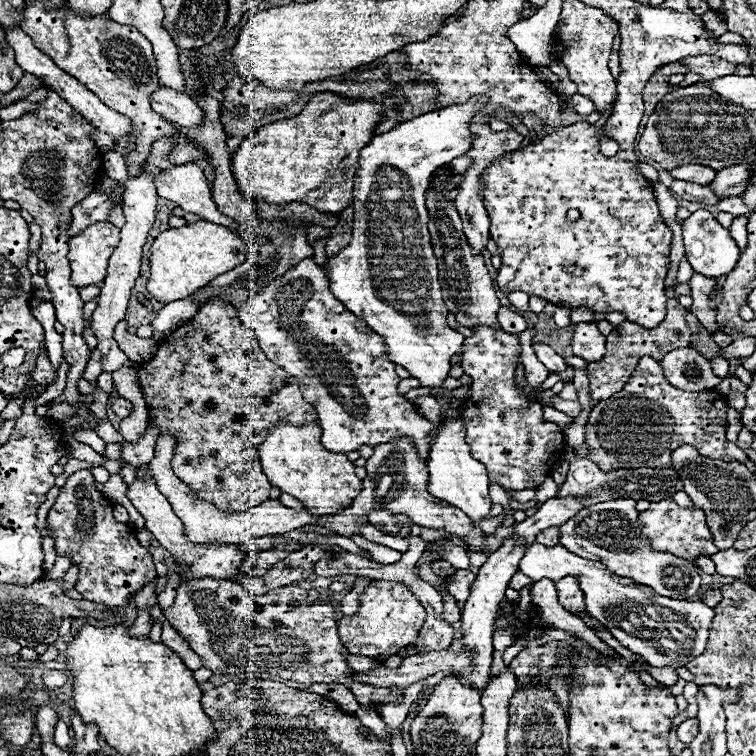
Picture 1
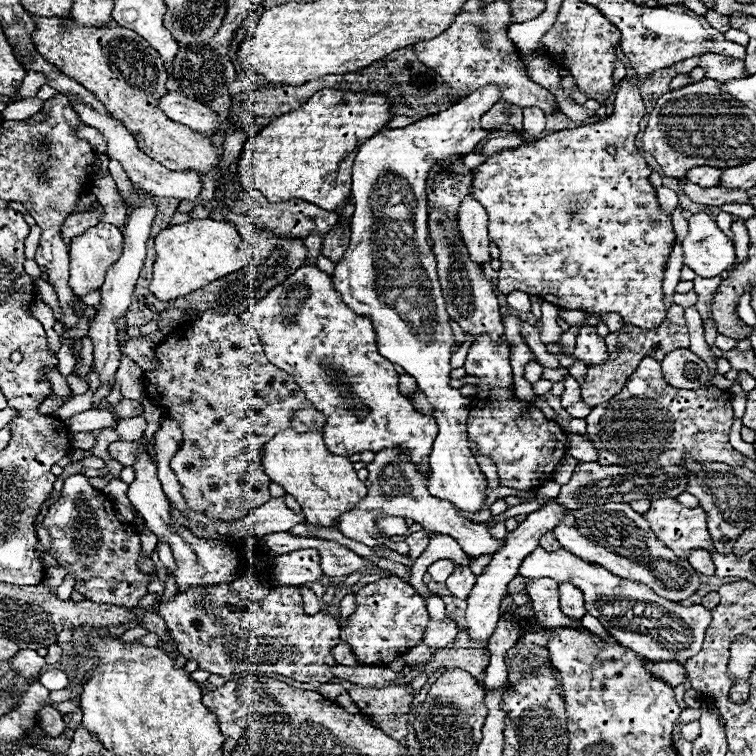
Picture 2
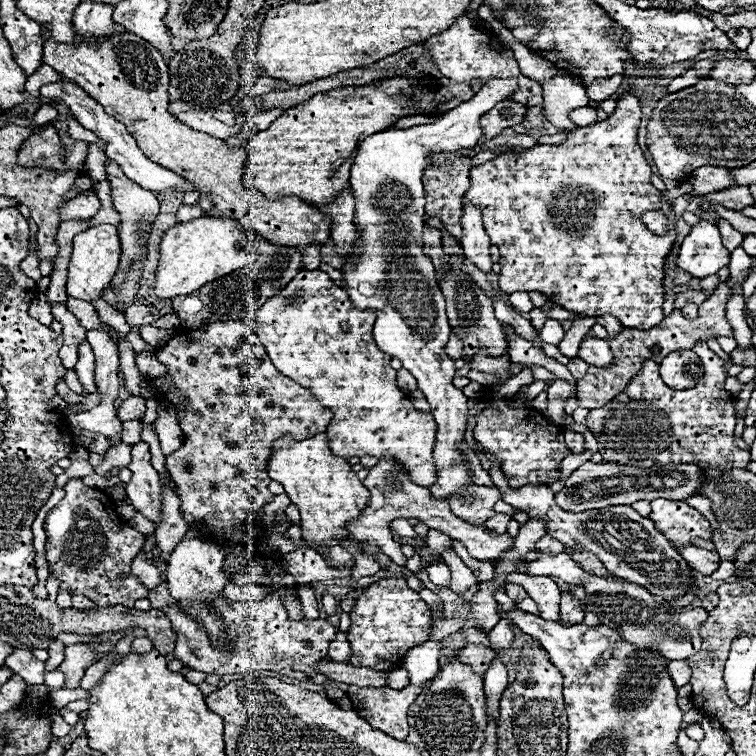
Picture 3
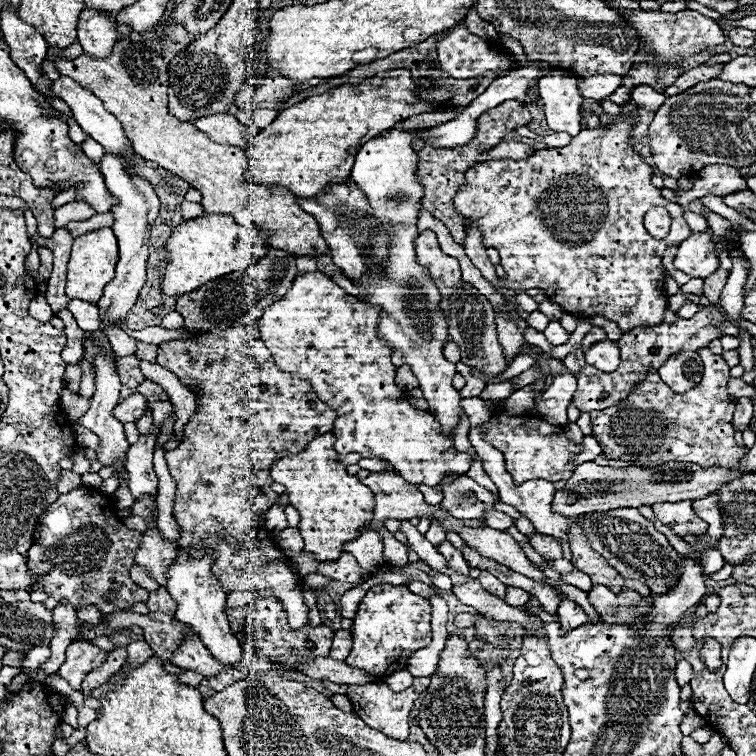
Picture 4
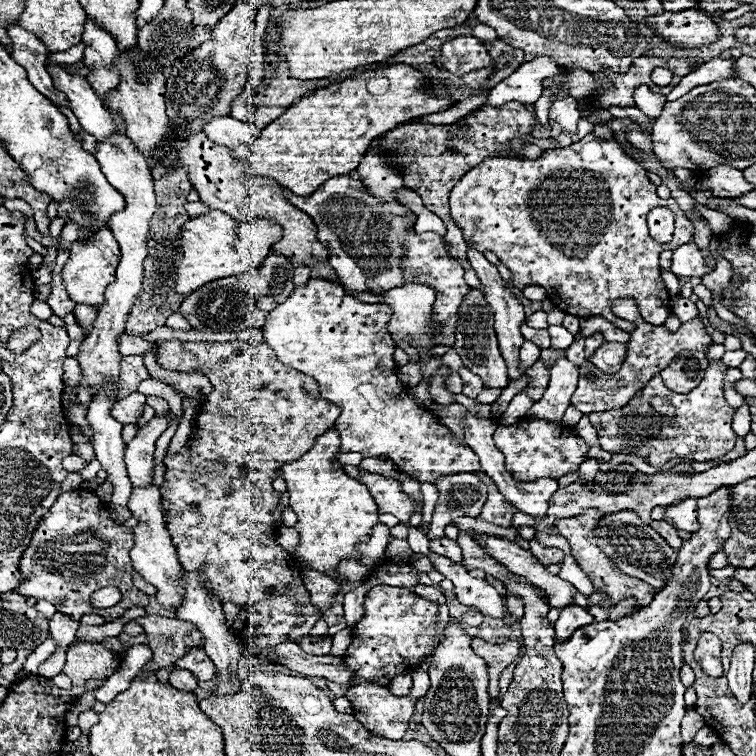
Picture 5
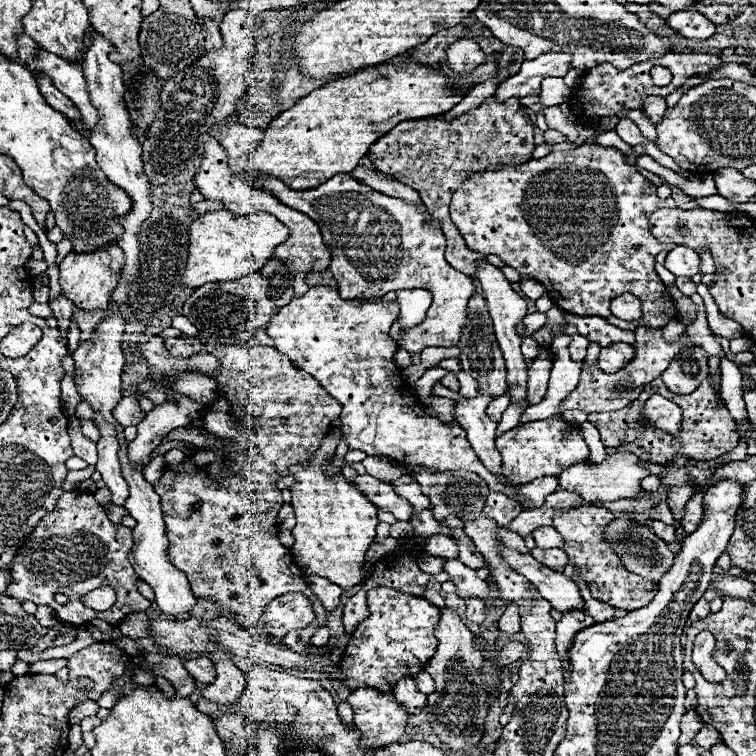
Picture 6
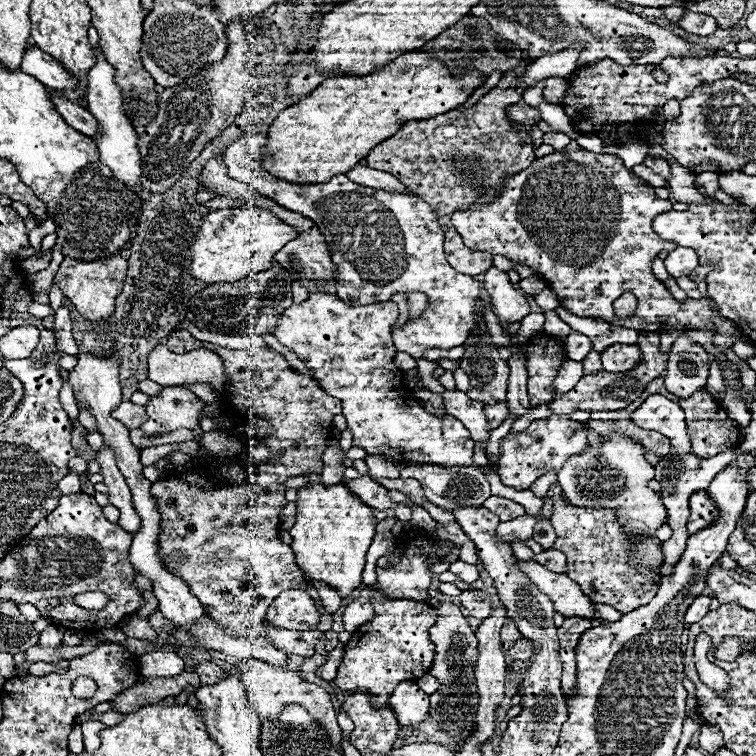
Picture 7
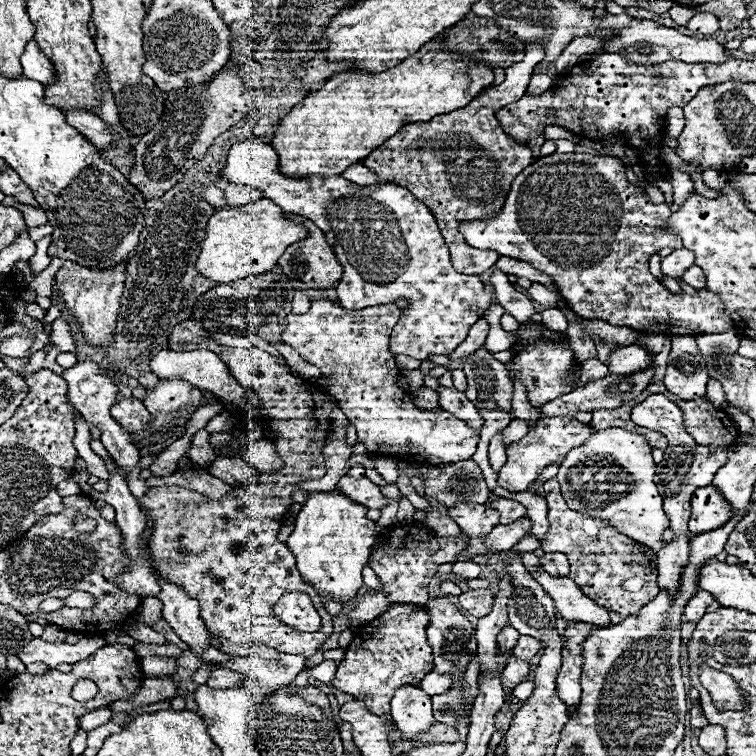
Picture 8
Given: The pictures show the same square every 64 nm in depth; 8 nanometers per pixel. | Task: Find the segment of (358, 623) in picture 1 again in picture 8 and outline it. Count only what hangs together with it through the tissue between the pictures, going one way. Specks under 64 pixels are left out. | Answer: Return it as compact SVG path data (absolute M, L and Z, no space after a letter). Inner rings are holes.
M392 604L384 614L380 614L376 620L372 620L368 626L360 628L360 632L354 636L354 640L346 648L346 658L342 660L342 664L338 664L334 680L330 684L334 688L338 688L340 692L352 694L354 698L362 700L372 714L376 714L380 718L388 718L392 722L392 718L390 718L392 694L402 686L420 686L422 678L434 670L432 648L426 642L426 626L428 626L428 622L430 622L430 618L428 618L428 614L424 612L422 606L416 606L416 604Z

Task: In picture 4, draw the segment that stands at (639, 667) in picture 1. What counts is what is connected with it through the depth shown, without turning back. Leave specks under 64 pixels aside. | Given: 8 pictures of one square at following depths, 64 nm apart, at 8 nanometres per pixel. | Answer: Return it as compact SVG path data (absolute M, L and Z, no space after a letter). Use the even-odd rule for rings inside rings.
M680 658L676 666L676 680L680 682L680 686L688 686L692 680L692 666L684 658Z

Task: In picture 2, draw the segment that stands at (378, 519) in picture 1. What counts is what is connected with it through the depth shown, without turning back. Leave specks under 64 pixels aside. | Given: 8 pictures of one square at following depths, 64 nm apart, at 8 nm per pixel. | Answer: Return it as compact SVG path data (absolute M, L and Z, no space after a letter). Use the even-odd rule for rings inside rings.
M380 518L376 524L386 536L406 536L406 534L410 534L404 518Z

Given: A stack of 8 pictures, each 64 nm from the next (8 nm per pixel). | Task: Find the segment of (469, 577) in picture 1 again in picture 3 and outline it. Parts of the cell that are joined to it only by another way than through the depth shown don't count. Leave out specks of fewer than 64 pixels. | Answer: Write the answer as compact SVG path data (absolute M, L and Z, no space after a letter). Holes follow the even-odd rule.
M446 550L442 560L448 564L450 568L450 574L452 574L452 584L450 588L456 592L456 594L462 594L464 590L469 590L471 586L478 583L477 577L473 574L473 571L462 562L462 558L452 552L452 550Z

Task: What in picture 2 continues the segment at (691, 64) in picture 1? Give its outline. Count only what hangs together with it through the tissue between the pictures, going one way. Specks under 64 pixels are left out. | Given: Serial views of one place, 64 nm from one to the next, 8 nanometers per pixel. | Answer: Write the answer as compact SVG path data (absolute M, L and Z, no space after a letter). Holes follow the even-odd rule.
M704 54L700 58L700 66L706 70L706 78L718 80L718 82L730 82L730 80L748 76L742 60L728 58L722 54Z

